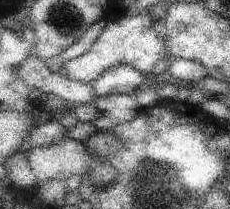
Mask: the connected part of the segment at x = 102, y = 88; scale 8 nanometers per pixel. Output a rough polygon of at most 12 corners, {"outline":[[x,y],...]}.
{"outline":[[130,64],[108,68],[94,85],[94,103],[110,94],[136,96],[147,78]]}

